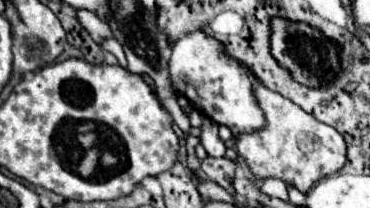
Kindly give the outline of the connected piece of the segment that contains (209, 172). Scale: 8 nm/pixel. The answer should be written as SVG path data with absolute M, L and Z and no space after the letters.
M208 156L202 160L202 170L212 182L220 184L222 188L228 188L232 184L232 178L234 178L236 160L230 160L226 156L222 156L222 158L210 158Z

